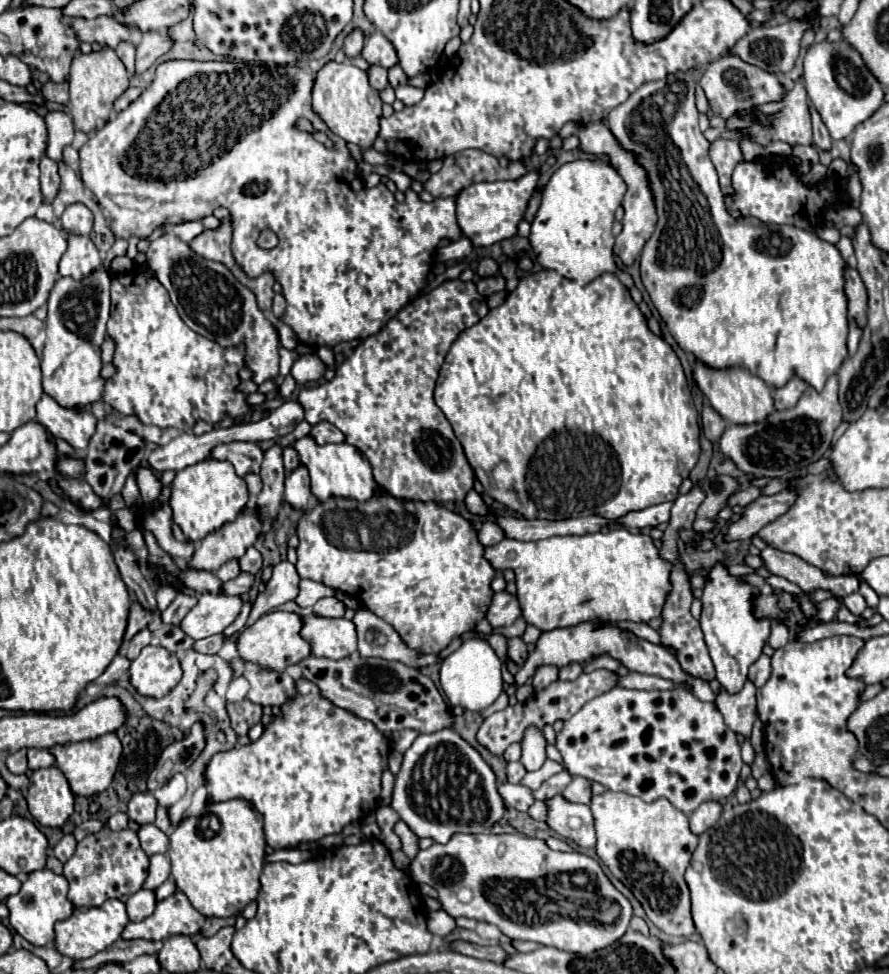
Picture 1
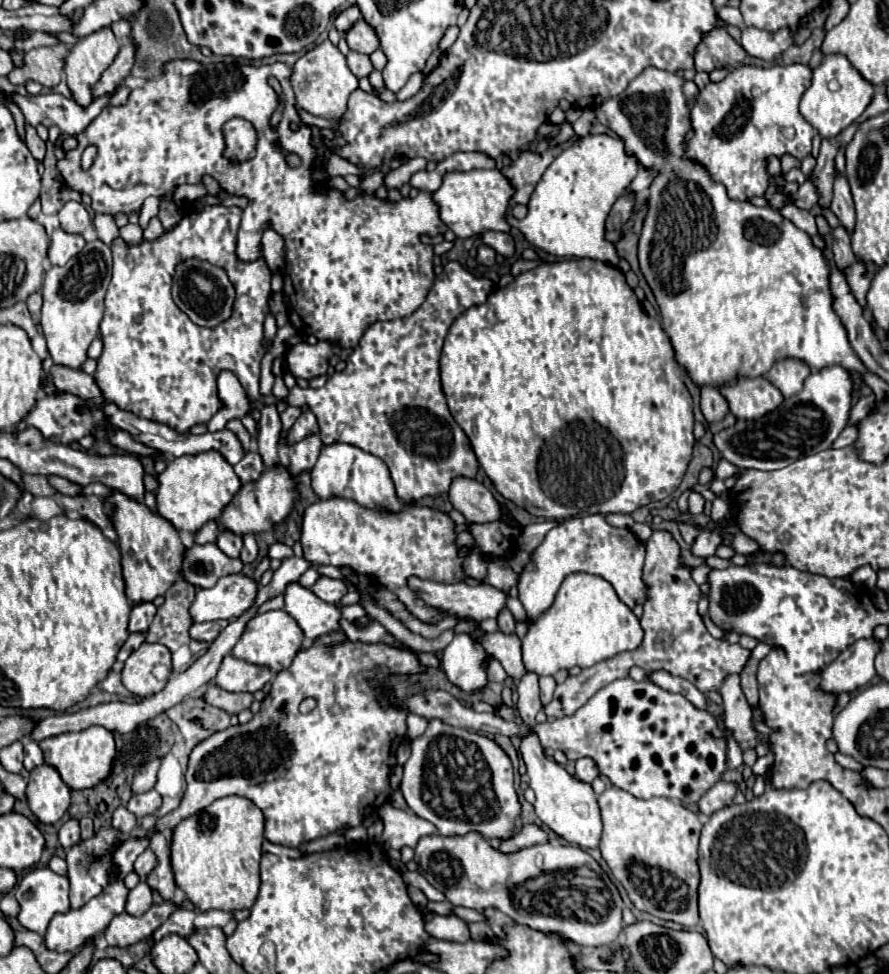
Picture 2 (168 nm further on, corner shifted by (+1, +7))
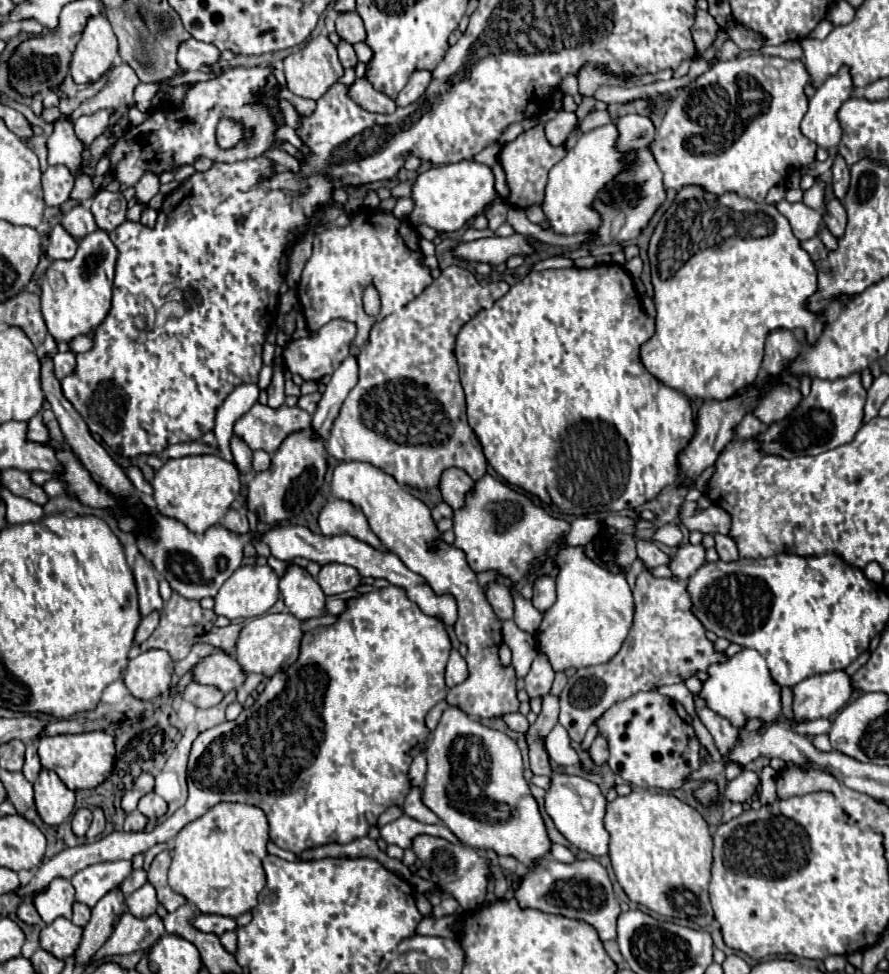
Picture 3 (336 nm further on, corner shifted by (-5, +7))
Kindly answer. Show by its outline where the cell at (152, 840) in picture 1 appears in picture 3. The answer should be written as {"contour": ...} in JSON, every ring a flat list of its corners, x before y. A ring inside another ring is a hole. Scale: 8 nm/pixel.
{"contour":[[105,861,77,871,71,879,71,885,75,887,75,901,95,907,95,903,117,887,131,871,129,861]]}

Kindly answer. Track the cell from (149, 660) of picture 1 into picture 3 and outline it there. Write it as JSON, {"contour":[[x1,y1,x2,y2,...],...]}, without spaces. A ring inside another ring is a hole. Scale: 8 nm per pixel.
{"contour":[[145,651,129,661,127,673,123,677,125,687,133,697,141,701,151,701,157,695,167,695,173,665,175,663,167,651]]}

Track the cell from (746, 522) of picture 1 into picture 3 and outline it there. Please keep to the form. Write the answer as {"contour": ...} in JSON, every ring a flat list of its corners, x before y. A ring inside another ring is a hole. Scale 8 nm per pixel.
{"contour":[[679,545,677,553,669,561,669,569,679,581,687,581,703,563,705,563,703,545,683,545,683,547]]}

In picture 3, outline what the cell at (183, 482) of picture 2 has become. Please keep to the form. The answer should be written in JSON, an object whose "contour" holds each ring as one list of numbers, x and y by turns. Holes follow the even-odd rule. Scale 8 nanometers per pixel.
{"contour":[[197,455,197,457,179,457,167,459,151,481,155,507,161,515,181,521,189,531,201,535,209,527,217,525,235,497,241,491,239,473,233,463,225,461,219,455]]}

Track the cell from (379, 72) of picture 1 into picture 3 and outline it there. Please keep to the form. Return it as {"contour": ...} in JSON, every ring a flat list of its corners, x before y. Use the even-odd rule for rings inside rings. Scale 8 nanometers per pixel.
{"contour":[[339,41,337,53,339,53,339,61,341,61,341,65,343,65,345,69,351,69,351,67,357,63,357,57,355,57,355,51,353,51,351,43]]}

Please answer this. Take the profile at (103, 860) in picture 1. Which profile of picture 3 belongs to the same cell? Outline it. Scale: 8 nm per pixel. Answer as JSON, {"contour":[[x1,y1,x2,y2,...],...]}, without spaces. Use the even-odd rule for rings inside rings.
{"contour":[[75,903,73,905,73,923,75,925,79,925,79,927,85,927,87,925,87,921,89,921,89,917,91,917,91,909,87,907,87,905,83,905,83,903]]}

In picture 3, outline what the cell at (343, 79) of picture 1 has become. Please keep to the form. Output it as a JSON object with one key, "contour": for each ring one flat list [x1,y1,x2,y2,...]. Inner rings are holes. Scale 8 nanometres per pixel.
{"contour":[[319,35,311,41,307,41,307,45,301,51,291,53,283,59,283,73,287,79,289,91,293,91,299,97,317,101,343,75,343,65,339,63,335,45,327,39,327,35]]}

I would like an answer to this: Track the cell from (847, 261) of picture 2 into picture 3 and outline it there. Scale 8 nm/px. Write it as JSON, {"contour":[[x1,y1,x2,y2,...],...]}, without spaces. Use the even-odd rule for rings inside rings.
{"contour":[[837,197,825,201,825,207,823,207,823,221,825,221,825,227,835,235,835,237,841,237,843,231,845,231,845,225,847,225,847,213,841,205,841,201]]}

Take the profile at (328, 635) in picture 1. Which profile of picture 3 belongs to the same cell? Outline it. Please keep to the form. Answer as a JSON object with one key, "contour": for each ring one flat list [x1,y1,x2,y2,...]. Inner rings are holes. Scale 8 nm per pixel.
{"contour":[[289,563,279,579,279,591,285,599,285,605,297,619,305,621,325,615,325,595,307,569]]}

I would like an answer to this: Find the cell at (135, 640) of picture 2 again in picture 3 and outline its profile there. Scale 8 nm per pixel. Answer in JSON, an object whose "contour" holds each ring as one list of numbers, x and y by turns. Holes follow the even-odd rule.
{"contour":[[153,611,151,615,143,617,141,623,139,623,139,627,137,627,137,633,135,633,135,643,141,645,155,631,157,625,159,625,159,611]]}

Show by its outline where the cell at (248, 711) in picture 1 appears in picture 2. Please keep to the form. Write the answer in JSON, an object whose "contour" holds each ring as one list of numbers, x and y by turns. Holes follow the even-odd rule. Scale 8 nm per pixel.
{"contour":[[209,687,207,693,203,695,203,699,209,705,215,705,219,709,223,709,229,715,239,715,241,711,249,709,253,703,253,694,251,693,233,693,233,691,225,691,221,687]]}

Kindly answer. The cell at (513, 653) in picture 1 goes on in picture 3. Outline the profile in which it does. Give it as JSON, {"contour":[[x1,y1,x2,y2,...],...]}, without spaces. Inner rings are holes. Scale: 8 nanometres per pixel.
{"contour":[[497,581,485,585,485,597,501,621,513,619,513,597,507,585]]}

